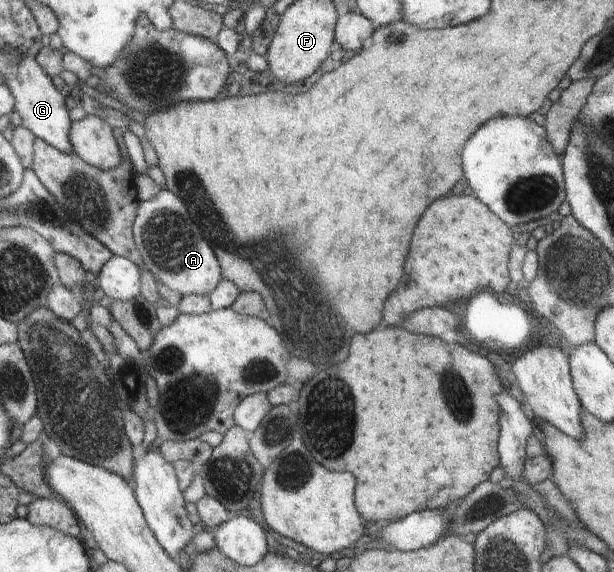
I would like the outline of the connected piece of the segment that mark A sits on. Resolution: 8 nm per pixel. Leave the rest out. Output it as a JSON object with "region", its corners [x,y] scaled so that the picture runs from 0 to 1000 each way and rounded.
{"region":[[[265,330],[246,350],[230,351],[218,407],[221,409],[221,432],[235,455],[236,470],[254,486],[257,495],[270,497],[279,507],[293,510],[295,517],[339,516],[363,488],[350,439],[327,409],[321,392],[314,395],[314,381],[308,381],[308,371],[298,350],[275,330]]]}

